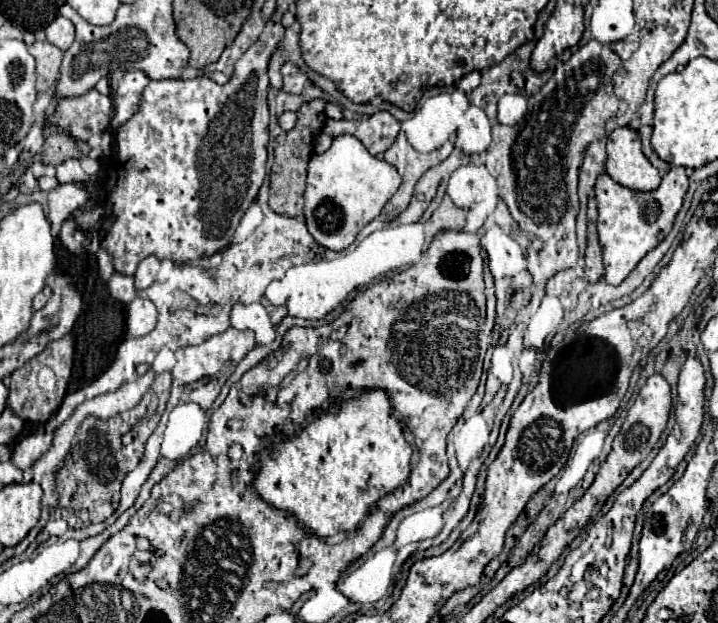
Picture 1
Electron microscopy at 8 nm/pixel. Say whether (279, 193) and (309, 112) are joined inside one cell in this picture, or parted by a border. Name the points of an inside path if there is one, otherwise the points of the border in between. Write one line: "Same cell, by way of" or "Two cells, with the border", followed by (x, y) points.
Same cell, by way of (287, 152)

